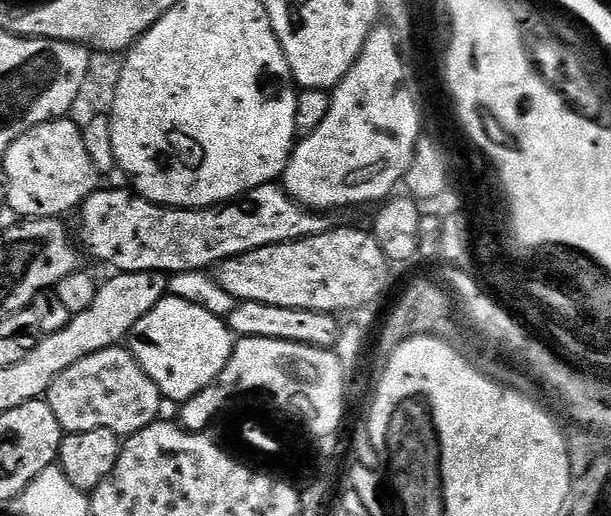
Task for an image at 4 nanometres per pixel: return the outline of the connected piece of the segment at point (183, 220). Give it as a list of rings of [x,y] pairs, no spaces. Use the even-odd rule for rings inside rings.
[[[276,182],[264,183],[251,189],[228,203],[218,203],[215,207],[163,207],[144,199],[132,190],[104,191],[98,189],[85,198],[79,208],[81,215],[81,243],[86,252],[90,251],[101,263],[110,263],[114,272],[159,271],[176,273],[178,271],[205,271],[231,256],[242,255],[267,245],[291,243],[311,235],[330,230],[330,216],[310,211],[302,207],[287,194],[284,186]]]

